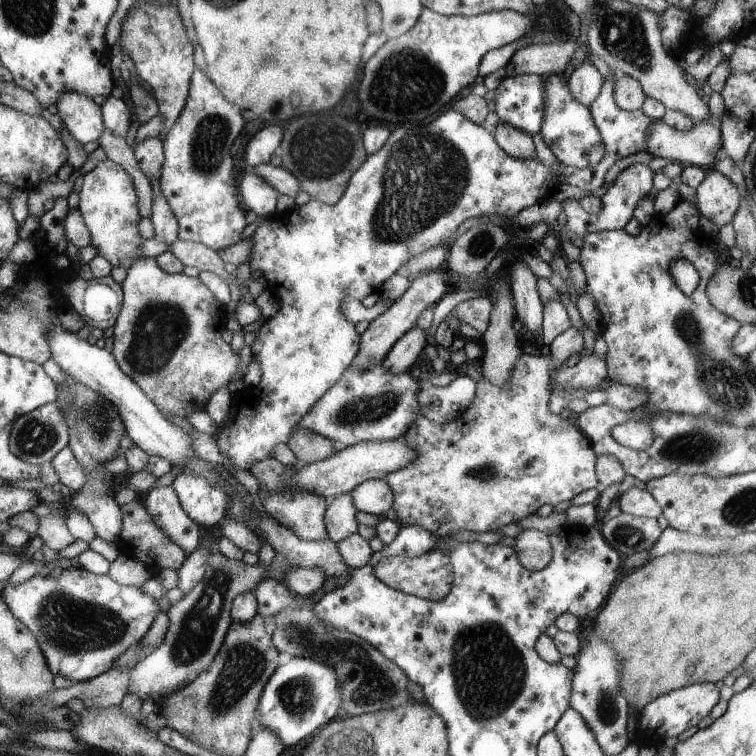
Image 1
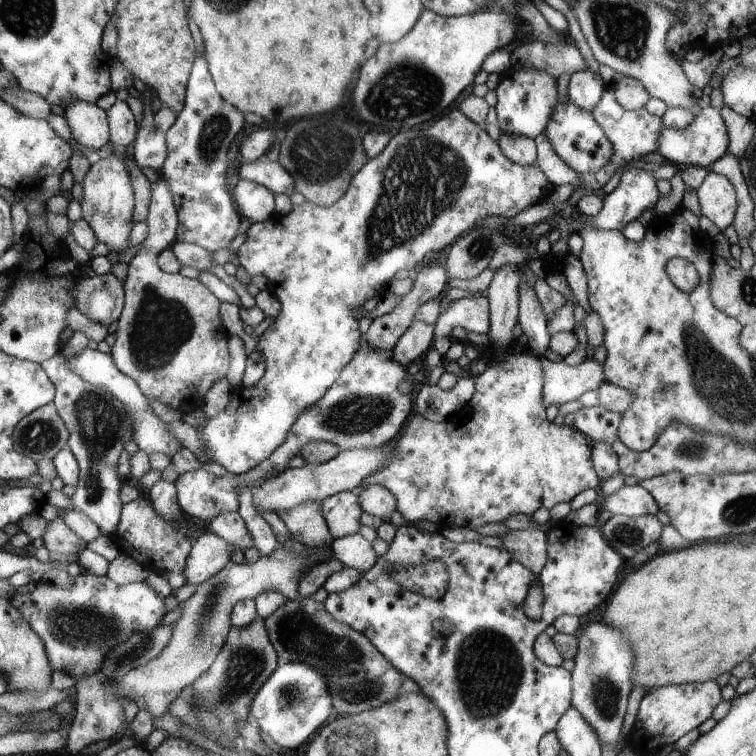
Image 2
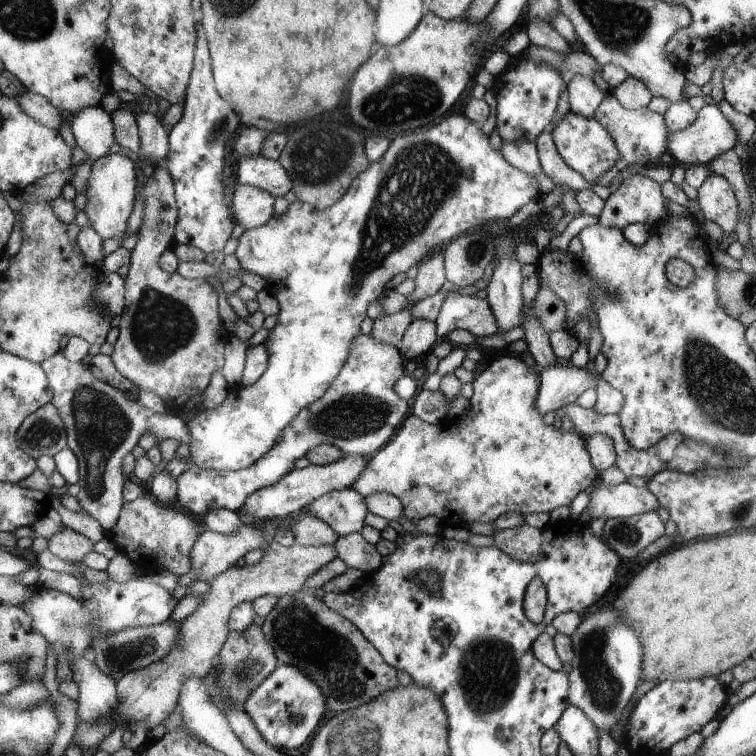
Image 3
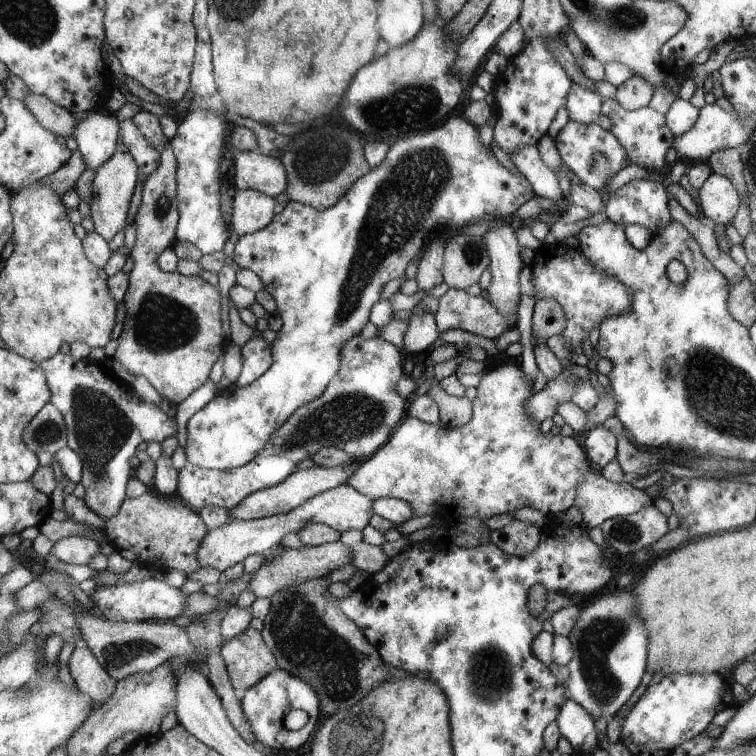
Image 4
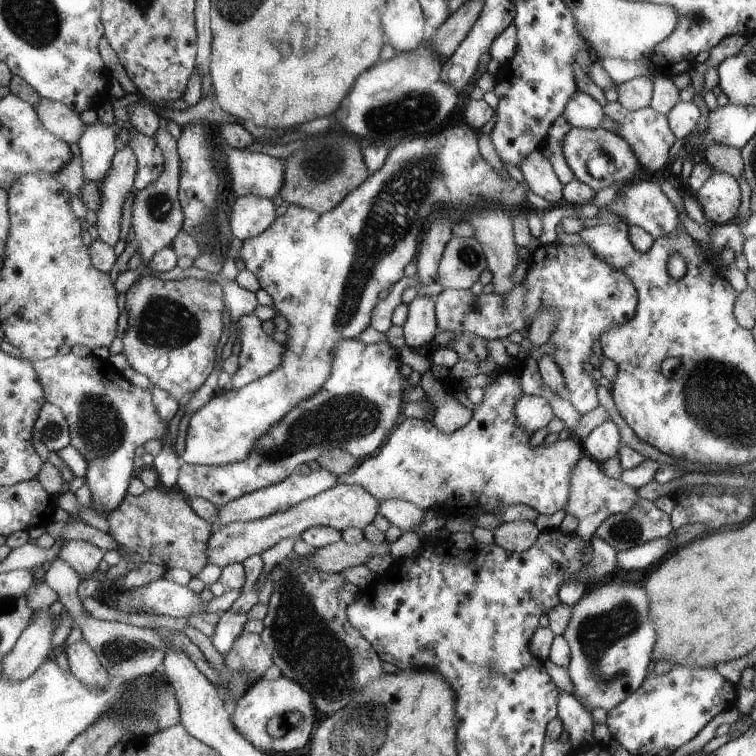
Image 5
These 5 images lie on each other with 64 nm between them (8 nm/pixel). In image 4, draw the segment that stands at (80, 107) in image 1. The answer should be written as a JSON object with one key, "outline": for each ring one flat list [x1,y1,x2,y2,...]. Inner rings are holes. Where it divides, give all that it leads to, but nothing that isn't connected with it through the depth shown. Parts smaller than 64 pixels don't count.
{"outline":[[93,111,84,120,78,122,73,138,90,170,96,172,112,158,112,155,116,154,119,130,118,120,112,113,102,114]]}

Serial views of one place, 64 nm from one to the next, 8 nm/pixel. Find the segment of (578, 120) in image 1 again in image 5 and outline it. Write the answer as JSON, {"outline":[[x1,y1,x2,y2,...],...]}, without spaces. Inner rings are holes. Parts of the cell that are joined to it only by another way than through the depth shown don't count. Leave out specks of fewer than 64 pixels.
{"outline":[[571,127,570,132,566,134,566,138,562,140,562,154,566,158,566,164,572,170,576,179,584,184,593,188,596,192,602,189,606,189,614,182,624,182,624,180,633,181,636,179,640,163,632,147,628,146,628,142,624,138,620,138,619,134,612,131,607,131,602,127,599,128,578,128],[592,158,602,158,602,160,608,160,610,169,608,174,604,178,594,178,588,170,588,161]]}

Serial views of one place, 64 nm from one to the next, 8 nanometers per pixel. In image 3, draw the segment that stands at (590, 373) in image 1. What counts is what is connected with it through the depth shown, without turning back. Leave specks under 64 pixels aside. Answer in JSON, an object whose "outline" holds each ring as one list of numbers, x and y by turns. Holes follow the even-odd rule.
{"outline":[[548,366,542,370,539,396,536,397,536,410,545,415,560,407,576,403,582,392,595,389,601,374,592,373,586,367]]}

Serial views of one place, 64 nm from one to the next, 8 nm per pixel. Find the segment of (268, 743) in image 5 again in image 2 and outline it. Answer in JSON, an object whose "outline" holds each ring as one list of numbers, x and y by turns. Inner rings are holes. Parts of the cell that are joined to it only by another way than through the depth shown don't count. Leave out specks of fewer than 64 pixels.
{"outline":[[304,662,282,663,260,686,251,704,251,713,262,733,277,749,296,750,304,740,308,740,330,716,332,712,332,692,328,690,328,678,316,666]]}

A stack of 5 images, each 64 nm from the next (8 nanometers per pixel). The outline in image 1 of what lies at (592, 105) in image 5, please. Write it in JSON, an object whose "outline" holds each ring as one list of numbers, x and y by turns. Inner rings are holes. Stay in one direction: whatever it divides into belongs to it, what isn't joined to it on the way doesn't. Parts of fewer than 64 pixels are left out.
{"outline":[[581,59,568,75,568,88,576,100,587,107,598,98,603,84,603,75,592,62,586,59]]}

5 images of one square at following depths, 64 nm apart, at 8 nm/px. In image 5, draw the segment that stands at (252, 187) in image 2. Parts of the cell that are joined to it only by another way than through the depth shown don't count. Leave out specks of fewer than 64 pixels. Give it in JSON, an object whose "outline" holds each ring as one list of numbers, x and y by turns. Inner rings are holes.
{"outline":[[238,196,230,216,233,236,244,241,262,234,276,220,276,208,272,199,264,196]]}

